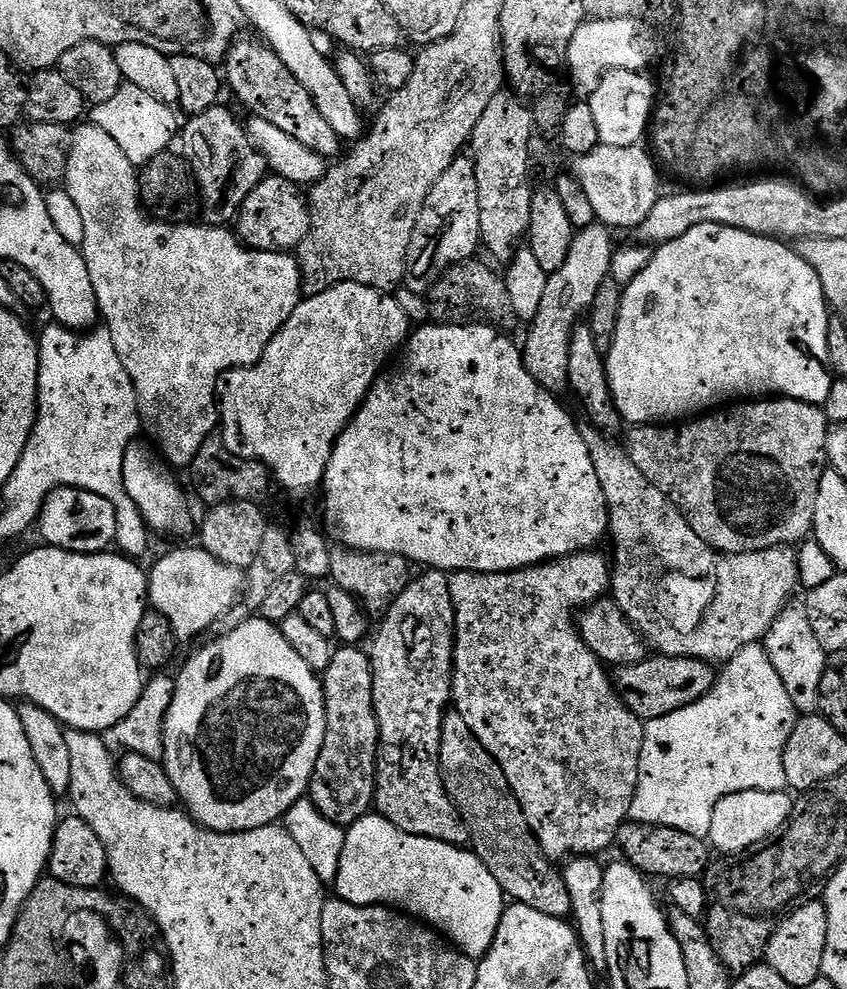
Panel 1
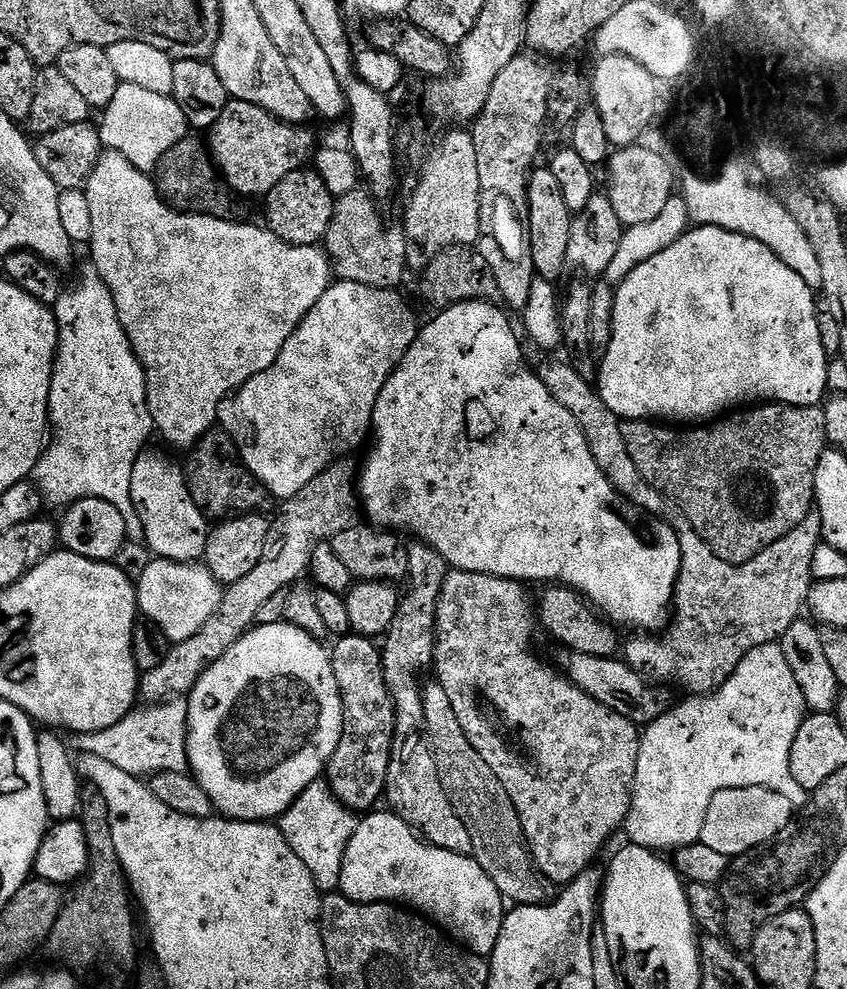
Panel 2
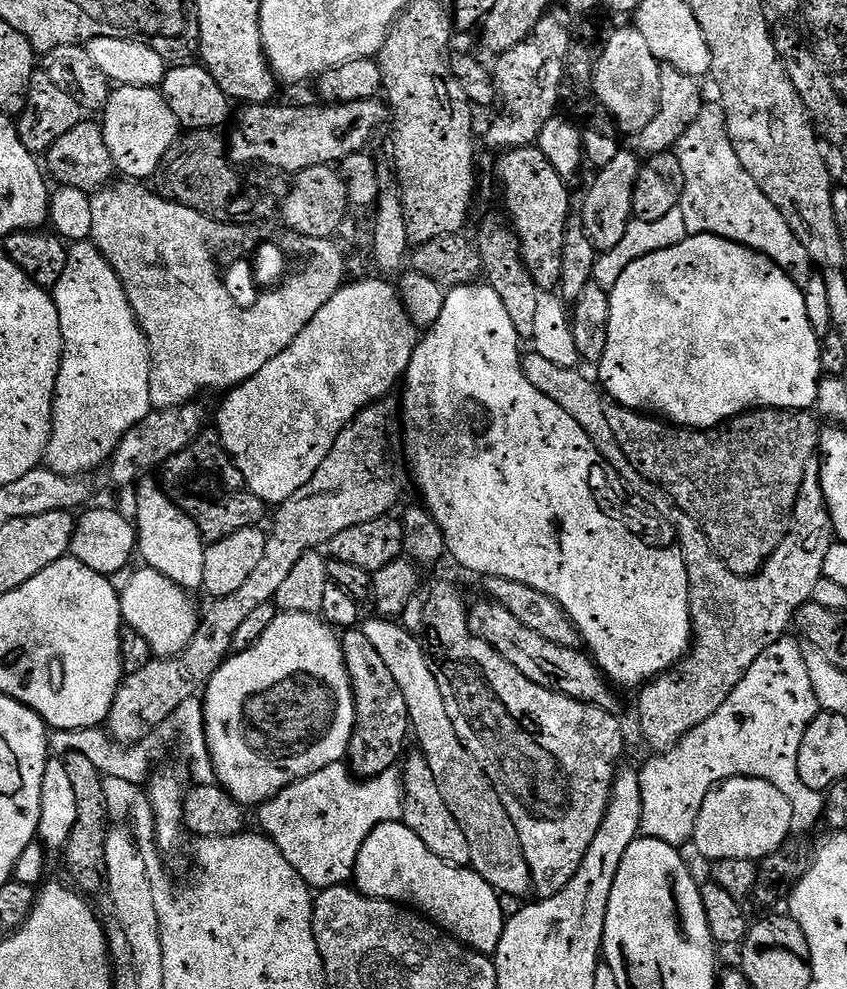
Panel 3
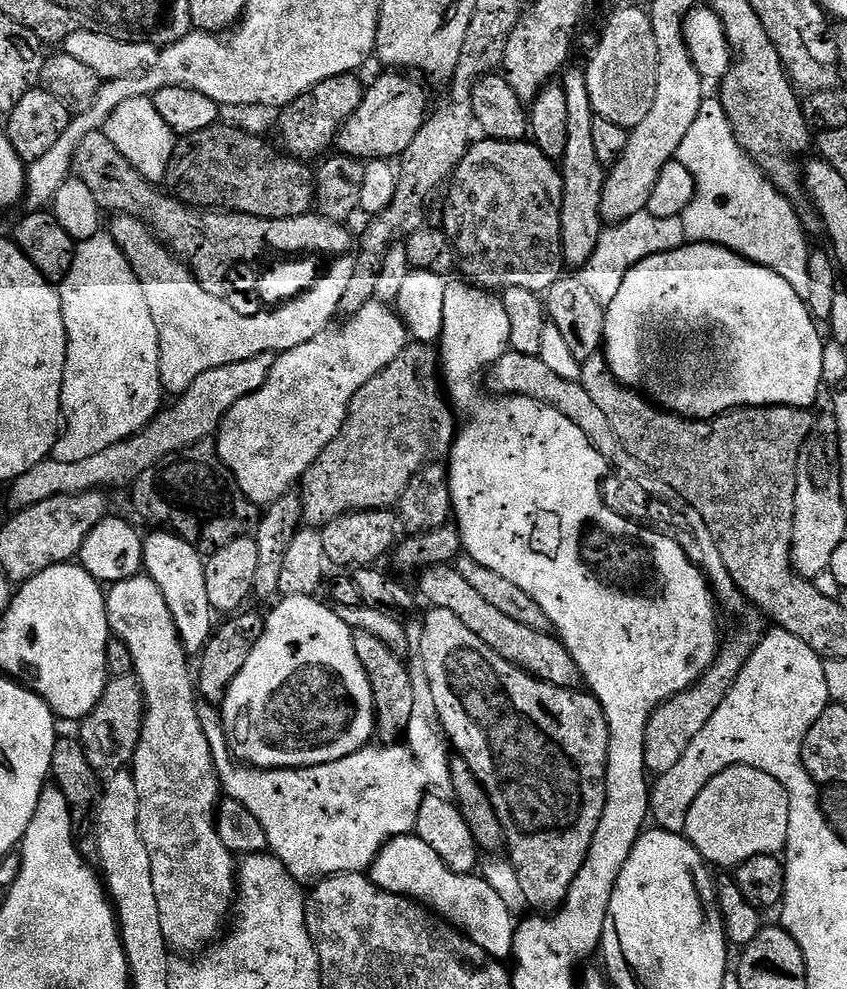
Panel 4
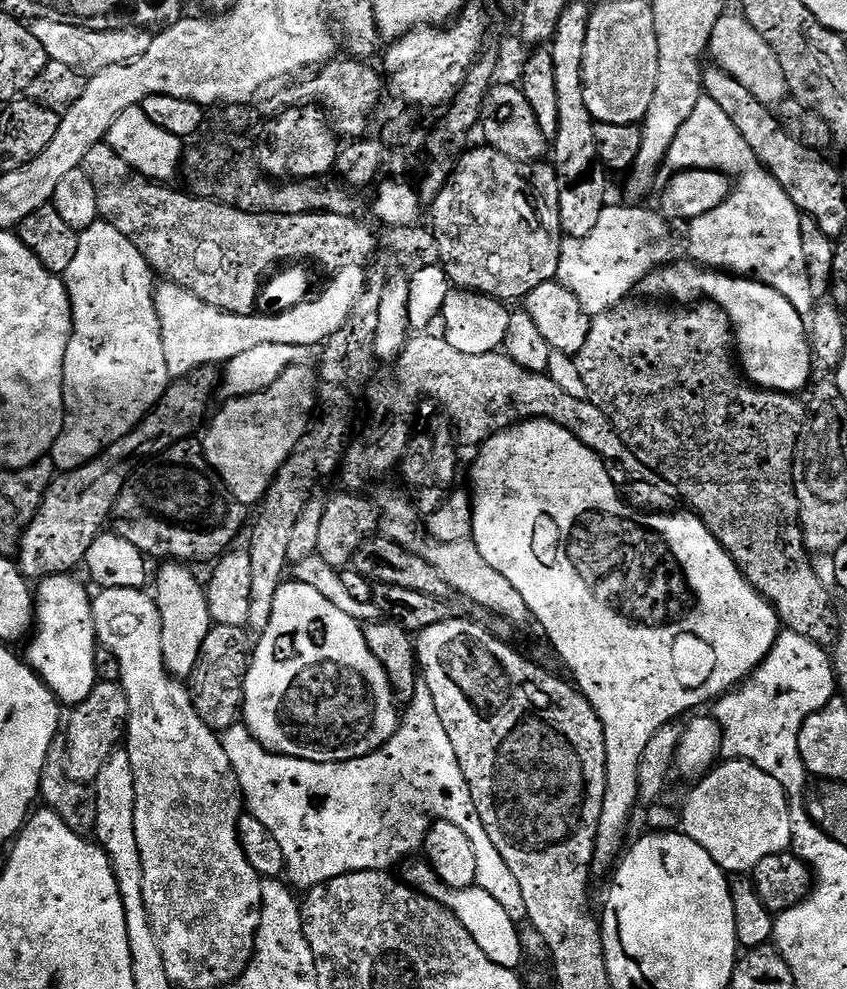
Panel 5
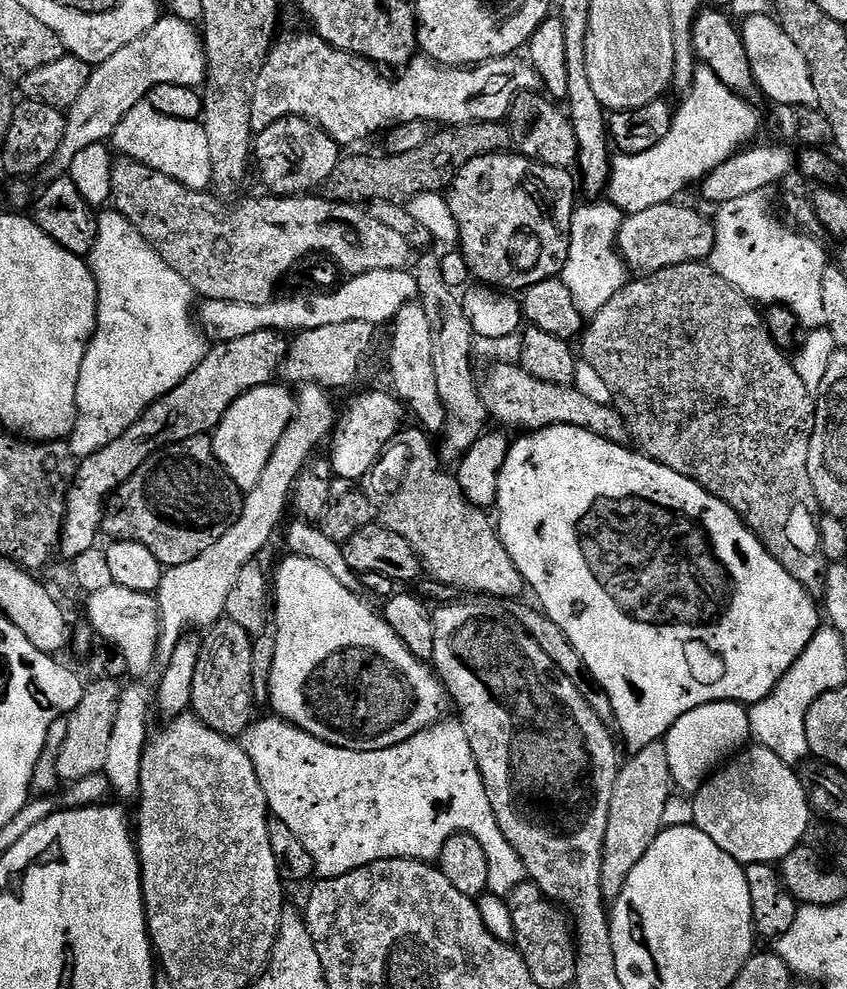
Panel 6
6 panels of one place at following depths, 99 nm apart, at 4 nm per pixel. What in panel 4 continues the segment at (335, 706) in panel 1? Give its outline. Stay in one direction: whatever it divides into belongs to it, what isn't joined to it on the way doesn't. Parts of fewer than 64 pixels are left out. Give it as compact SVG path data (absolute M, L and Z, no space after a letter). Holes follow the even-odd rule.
M353 631L352 637L354 654L358 654L370 678L372 697L376 703L375 739L385 745L394 744L403 737L414 709L413 686L408 673L409 665L400 661L403 660L401 653L390 650L390 646L386 646L386 642L382 642L382 638L376 638L374 634Z

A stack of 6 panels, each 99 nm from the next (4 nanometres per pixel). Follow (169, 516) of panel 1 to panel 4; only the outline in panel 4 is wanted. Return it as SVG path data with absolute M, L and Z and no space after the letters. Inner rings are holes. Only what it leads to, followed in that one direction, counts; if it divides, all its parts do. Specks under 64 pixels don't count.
M156 530L149 537L146 536L143 548L143 571L151 580L162 590L166 604L170 606L171 618L175 623L175 628L179 632L180 641L189 655L197 655L202 652L205 645L208 644L209 638L214 631L214 613L210 606L210 598L207 597L206 578L205 578L205 559L196 548L190 546L182 537L175 532L167 530Z

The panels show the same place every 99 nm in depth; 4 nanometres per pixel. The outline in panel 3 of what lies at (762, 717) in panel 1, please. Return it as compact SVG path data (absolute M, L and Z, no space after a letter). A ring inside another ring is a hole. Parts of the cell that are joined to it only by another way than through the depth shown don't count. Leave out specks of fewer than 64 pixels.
M785 638L774 642L746 670L742 682L722 702L722 710L700 723L679 741L673 748L657 753L639 769L642 786L642 822L641 833L653 840L665 841L670 845L681 847L692 839L694 826L706 794L724 780L736 776L753 776L770 782L786 794L792 807L794 824L797 829L812 828L826 812L824 792L816 792L798 774L798 749L810 722L822 711L818 698L814 694L814 685L810 682L810 673L806 670L805 649L800 648L799 639Z

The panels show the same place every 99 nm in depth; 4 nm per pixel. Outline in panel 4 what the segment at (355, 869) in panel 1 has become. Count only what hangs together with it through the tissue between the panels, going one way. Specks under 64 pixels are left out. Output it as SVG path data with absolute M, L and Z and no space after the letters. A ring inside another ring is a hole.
M409 834L388 841L372 863L370 875L379 888L423 904L453 928L460 929L496 960L504 962L511 957L517 921L506 904L490 888L483 875L463 876L450 870L442 858L422 842L422 838Z

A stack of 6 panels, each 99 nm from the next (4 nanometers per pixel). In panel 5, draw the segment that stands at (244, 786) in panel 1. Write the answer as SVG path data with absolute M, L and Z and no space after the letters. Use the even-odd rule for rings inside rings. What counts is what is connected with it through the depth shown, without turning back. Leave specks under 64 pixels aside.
M284 582L274 596L273 613L267 627L263 629L264 637L260 641L255 641L254 651L250 657L248 665L248 675L244 686L244 706L242 709L242 720L253 738L258 741L268 752L274 752L278 756L289 756L299 760L309 760L319 764L335 764L341 760L356 760L360 756L369 755L383 746L386 741L396 733L398 725L398 701L395 692L388 685L388 675L386 670L374 658L370 646L366 646L366 638L361 621L350 618L350 614L342 614L334 602L326 602L314 586L306 586L299 582Z

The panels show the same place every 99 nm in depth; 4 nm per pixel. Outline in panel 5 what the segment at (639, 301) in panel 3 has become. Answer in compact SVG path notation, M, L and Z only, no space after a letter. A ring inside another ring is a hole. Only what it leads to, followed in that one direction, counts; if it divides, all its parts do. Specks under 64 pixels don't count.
M684 258L665 268L656 266L639 283L638 292L641 297L675 302L680 306L691 306L697 302L717 304L730 318L734 344L738 352L740 348L740 360L744 363L743 375L755 387L789 394L800 394L804 387L809 387L808 379L814 373L814 361L805 317L804 320L800 317L801 309L797 305L760 279L729 274Z

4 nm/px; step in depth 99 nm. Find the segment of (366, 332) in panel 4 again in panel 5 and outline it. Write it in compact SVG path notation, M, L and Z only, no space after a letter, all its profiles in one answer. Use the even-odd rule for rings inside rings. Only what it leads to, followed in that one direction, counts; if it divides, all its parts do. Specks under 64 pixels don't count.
M296 364L274 386L253 396L227 401L224 409L211 417L212 425L202 436L204 456L240 504L259 505L280 467L308 433L318 408L318 380L310 369Z

